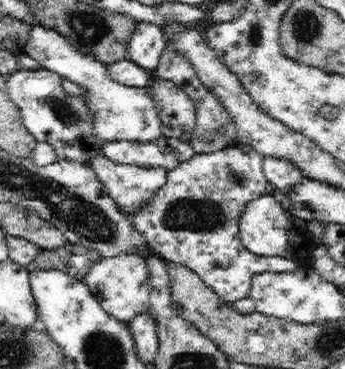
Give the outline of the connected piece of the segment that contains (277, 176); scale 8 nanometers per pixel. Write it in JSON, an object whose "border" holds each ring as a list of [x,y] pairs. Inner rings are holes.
{"border":[[[263,157],[262,166],[269,187],[280,194],[288,195],[289,188],[303,178],[300,169],[293,162],[283,158]]]}

